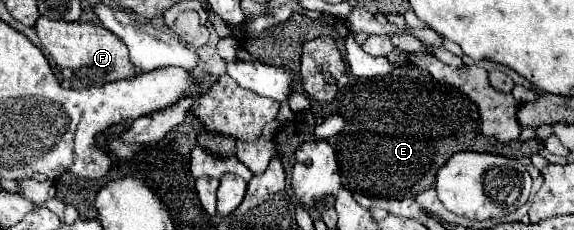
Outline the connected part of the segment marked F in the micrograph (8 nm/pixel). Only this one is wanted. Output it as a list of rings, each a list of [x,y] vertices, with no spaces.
[[[39,17],[35,23],[37,35],[41,45],[49,51],[53,57],[57,69],[61,73],[77,73],[81,71],[81,89],[89,89],[93,85],[103,85],[117,79],[127,79],[133,73],[133,65],[129,65],[129,55],[123,45],[123,41],[117,39],[115,33],[109,33],[109,29],[91,25],[91,23],[65,23],[65,21],[53,21],[47,17]]]

